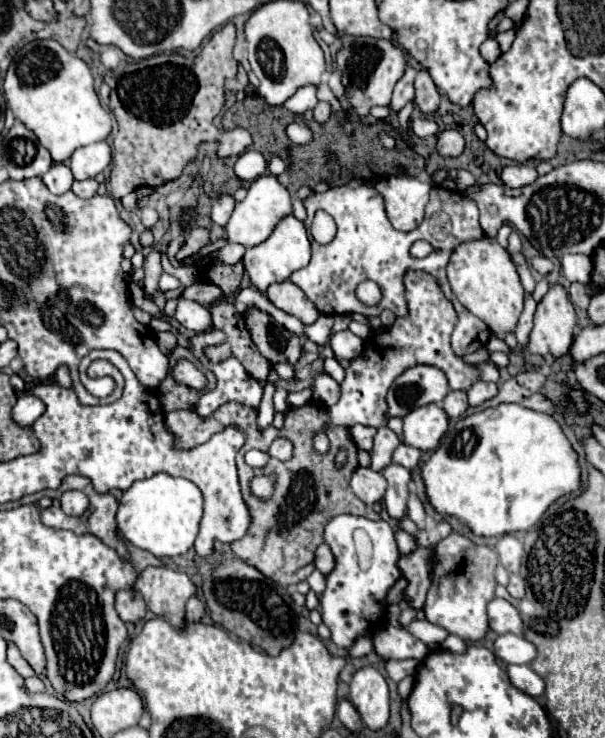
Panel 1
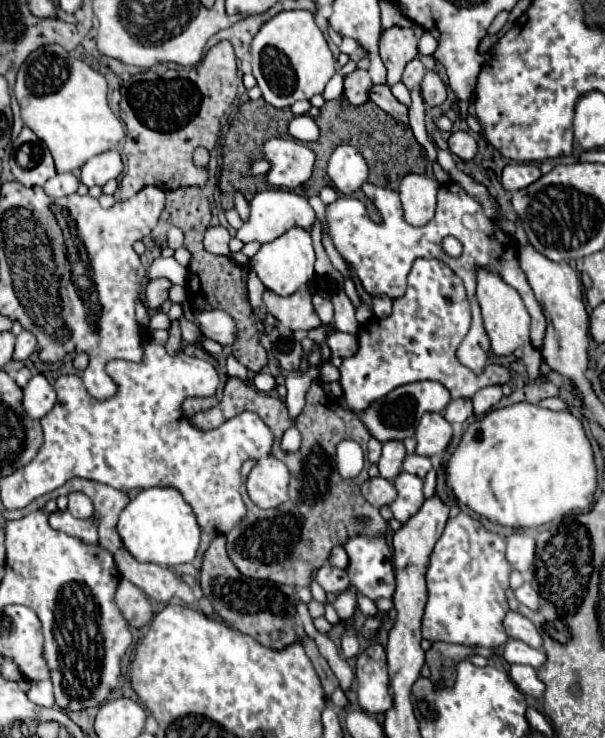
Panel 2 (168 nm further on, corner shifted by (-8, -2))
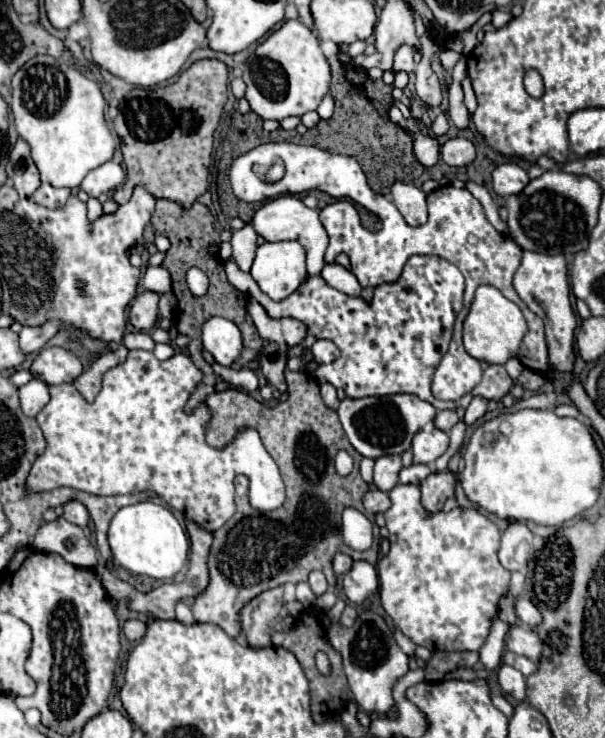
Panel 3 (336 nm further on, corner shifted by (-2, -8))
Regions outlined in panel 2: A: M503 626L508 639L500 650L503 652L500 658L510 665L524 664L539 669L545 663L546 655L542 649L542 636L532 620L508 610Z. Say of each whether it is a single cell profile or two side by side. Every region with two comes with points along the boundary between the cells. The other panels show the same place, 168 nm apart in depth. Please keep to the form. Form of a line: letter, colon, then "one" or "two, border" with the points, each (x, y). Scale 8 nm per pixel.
A: two, border (508, 637), (518, 638), (533, 647), (541, 649)

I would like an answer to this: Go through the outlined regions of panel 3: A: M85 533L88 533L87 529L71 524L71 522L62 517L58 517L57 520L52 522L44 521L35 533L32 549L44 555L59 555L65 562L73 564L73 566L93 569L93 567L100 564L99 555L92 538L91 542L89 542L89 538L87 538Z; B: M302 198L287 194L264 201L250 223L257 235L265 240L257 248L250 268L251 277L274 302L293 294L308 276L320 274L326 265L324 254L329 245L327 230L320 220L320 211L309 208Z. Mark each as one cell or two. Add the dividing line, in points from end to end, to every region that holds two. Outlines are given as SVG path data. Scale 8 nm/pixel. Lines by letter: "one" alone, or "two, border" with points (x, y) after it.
A: one
B: two, border (265, 241), (286, 239), (297, 241), (305, 252), (305, 268), (308, 275)

